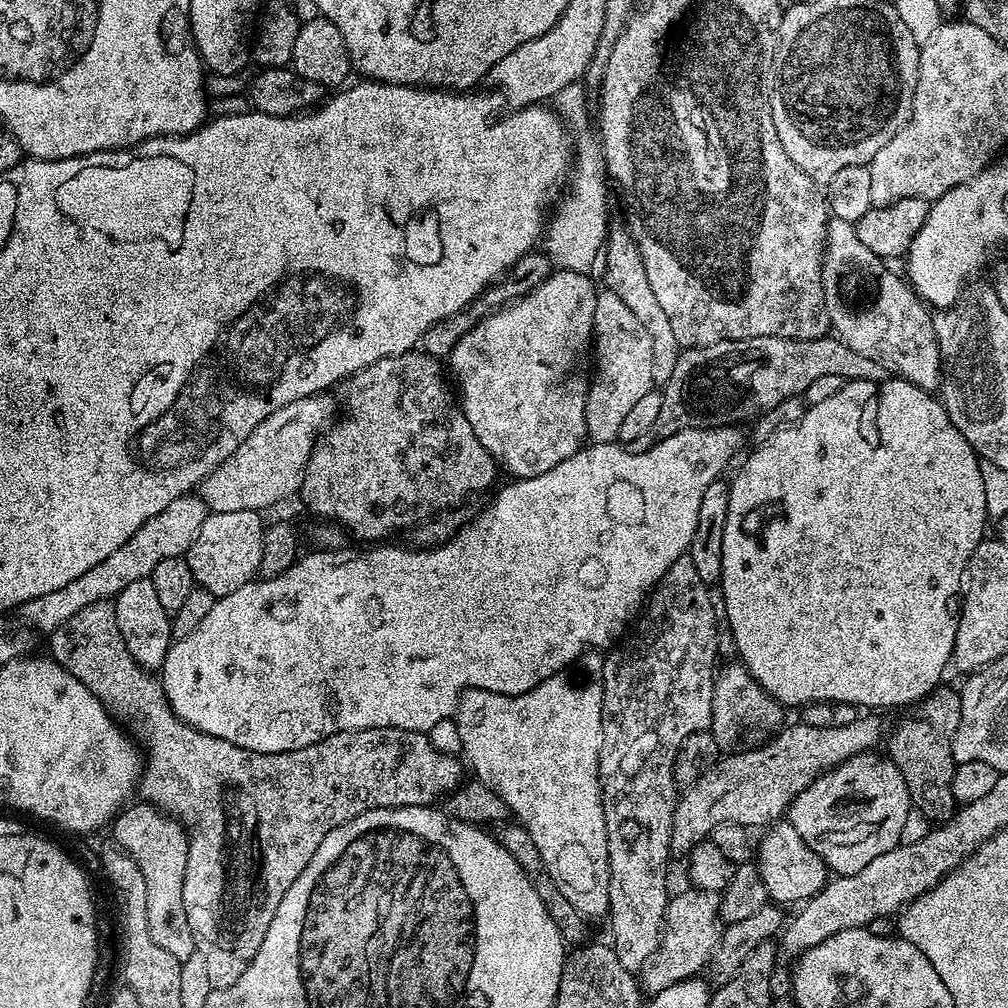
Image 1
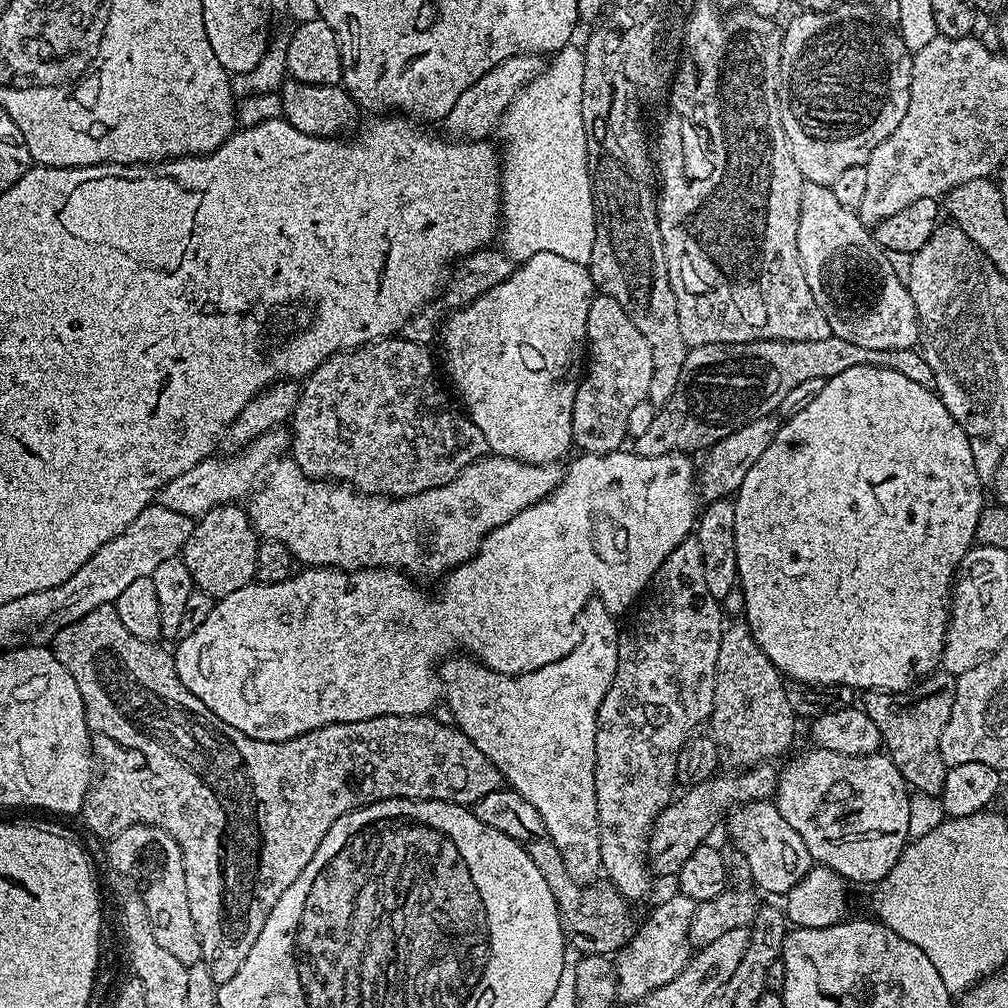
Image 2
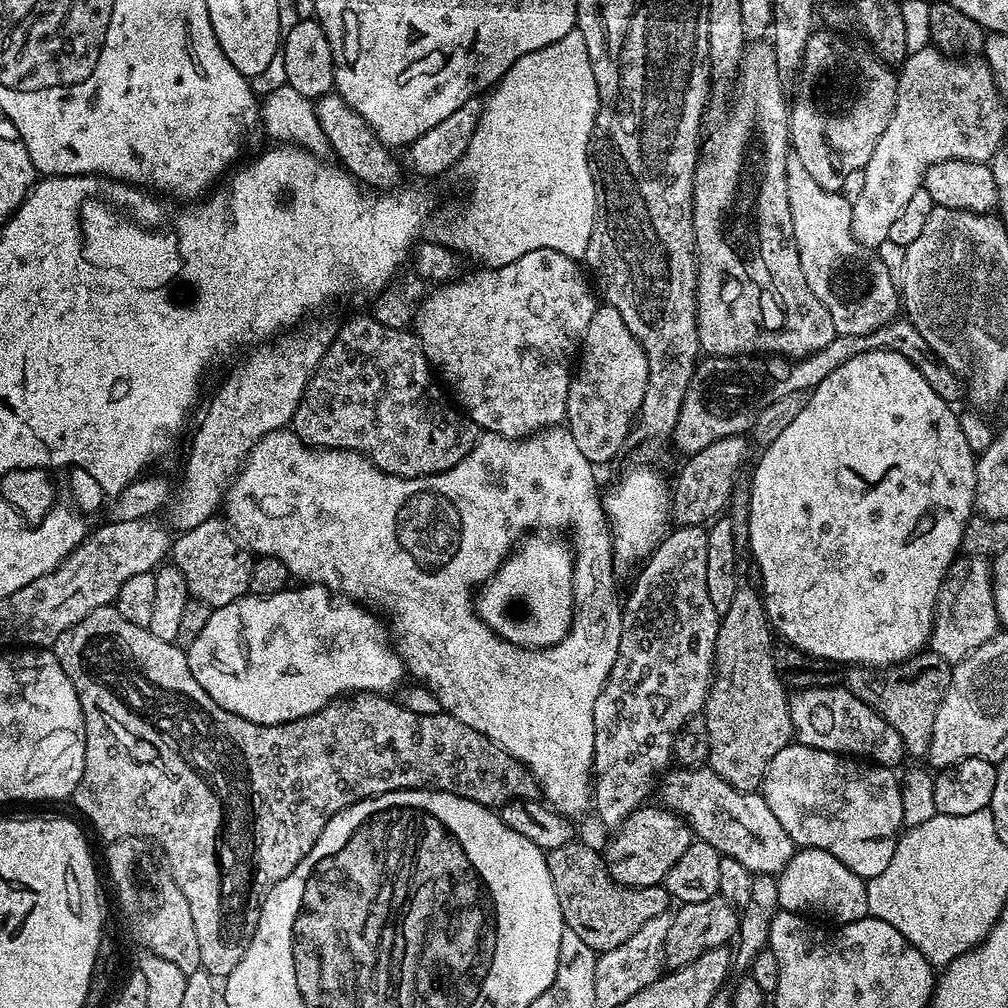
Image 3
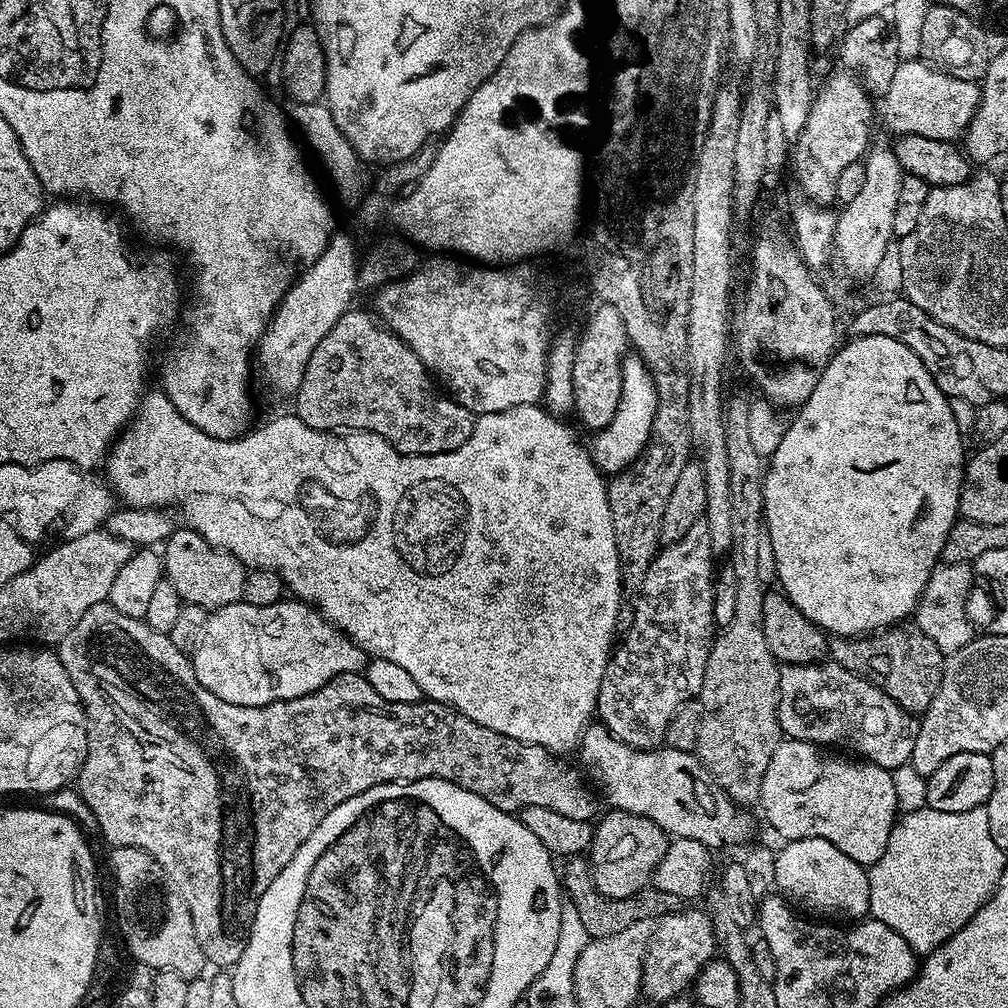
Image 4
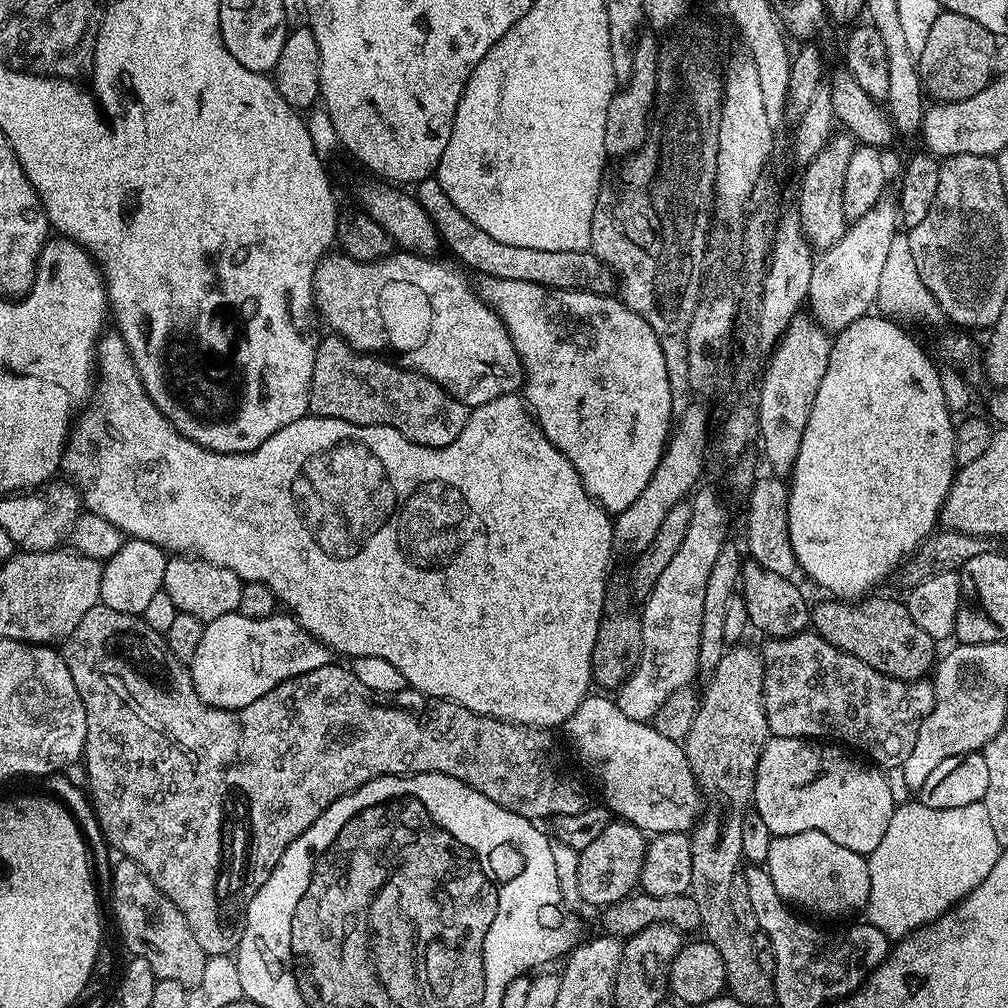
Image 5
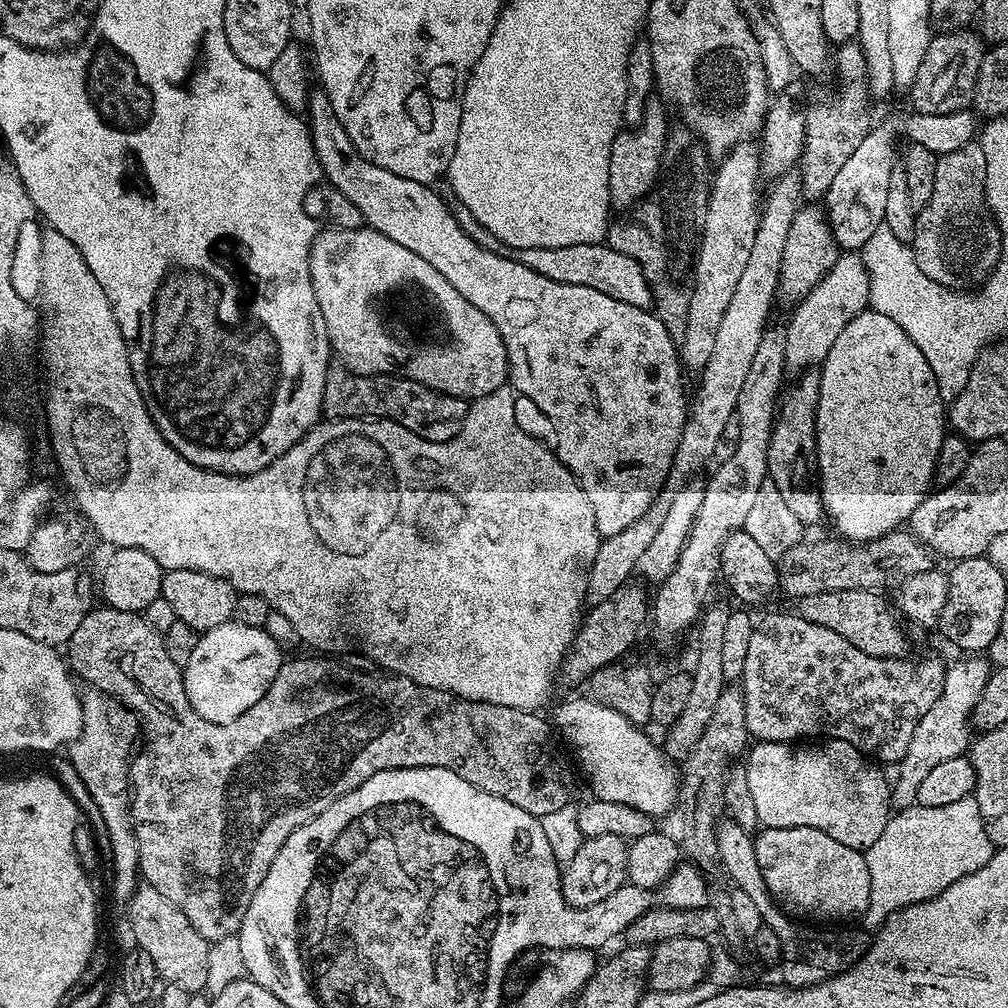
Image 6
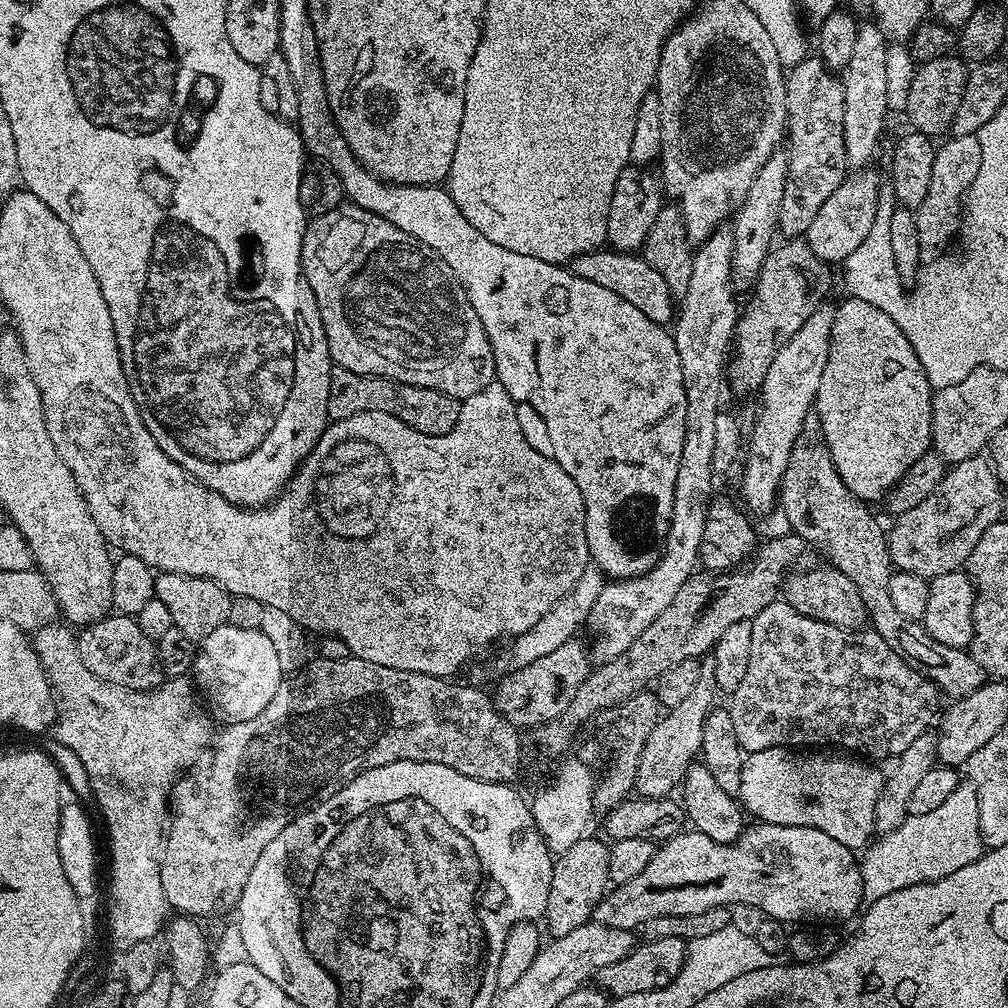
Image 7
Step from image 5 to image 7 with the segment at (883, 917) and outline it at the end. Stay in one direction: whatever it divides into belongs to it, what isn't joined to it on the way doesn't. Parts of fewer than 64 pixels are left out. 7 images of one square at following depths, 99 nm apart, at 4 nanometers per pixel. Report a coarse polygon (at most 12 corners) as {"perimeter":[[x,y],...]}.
{"perimeter":[[970,782],[934,828],[888,832],[863,853],[868,904],[946,878],[982,854]]}

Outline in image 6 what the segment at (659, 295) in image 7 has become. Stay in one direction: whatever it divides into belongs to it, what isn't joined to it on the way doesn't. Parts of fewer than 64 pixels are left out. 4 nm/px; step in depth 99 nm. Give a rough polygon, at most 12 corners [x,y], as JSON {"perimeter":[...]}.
{"perimeter":[[605,243],[528,247],[513,259],[563,285],[653,305],[640,264]]}

